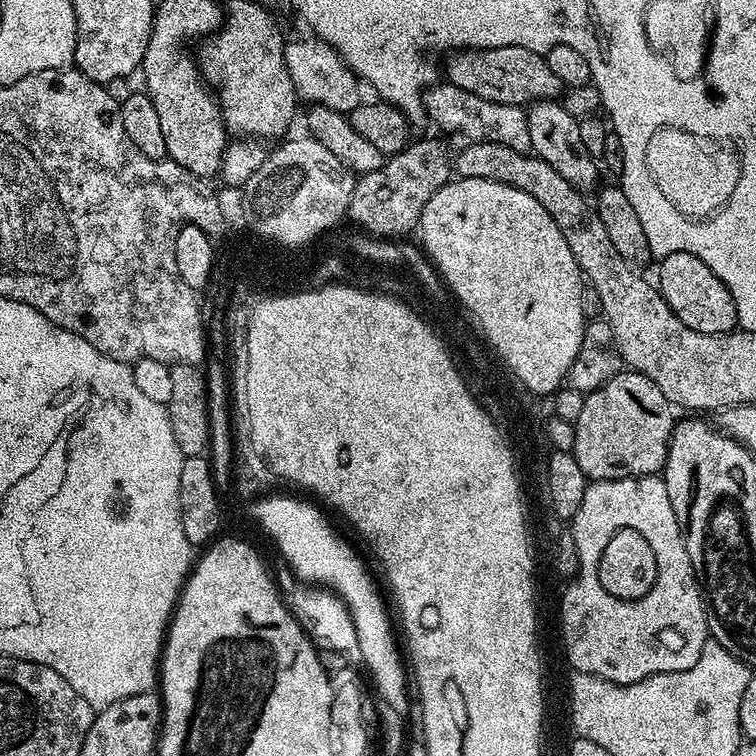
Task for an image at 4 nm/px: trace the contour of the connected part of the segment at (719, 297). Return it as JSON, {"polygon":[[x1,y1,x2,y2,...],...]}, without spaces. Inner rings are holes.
{"polygon":[[675,252,663,257,659,264,660,293,664,295,664,301,668,303,670,310,674,310,674,314,682,323,690,326,690,330,720,336,737,327,736,307,730,290,716,277,714,270,710,270,710,266,702,262,702,258,689,252]]}

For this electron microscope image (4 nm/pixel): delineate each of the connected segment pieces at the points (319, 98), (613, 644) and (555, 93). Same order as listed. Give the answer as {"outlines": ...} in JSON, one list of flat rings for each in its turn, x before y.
{"outlines":[[[311,38,312,40,289,39,284,46,286,70,294,82,294,90,305,105,329,108,335,112,345,114,353,112,362,103,360,96,361,81,355,72,349,68,347,62,328,45,325,40]],[[659,475,627,476,624,480,597,480,589,483,586,494,582,494,582,506,578,506,578,514,572,516,570,529,577,544,580,568,571,583,567,585,569,588,563,589,566,598,564,626,560,632,564,638,564,652,568,655,569,662,573,664,571,667,578,672,589,672,591,676,601,676,603,680,613,680,615,684,636,684,639,680,663,672,690,670,690,666,698,662,704,645,709,643,707,620,710,612,706,607,705,593,698,583,697,565,688,553,688,541,682,531,680,519,676,517,676,511,670,502,670,494,666,490,663,479]],[[498,46,497,48,478,48,464,50,448,68,447,83,458,86,470,94,478,94,478,98,498,102,499,104,519,104,531,106,542,100,556,100,565,91,564,83,559,80,554,70,550,70,547,59,534,50,526,50,526,46]]]}

